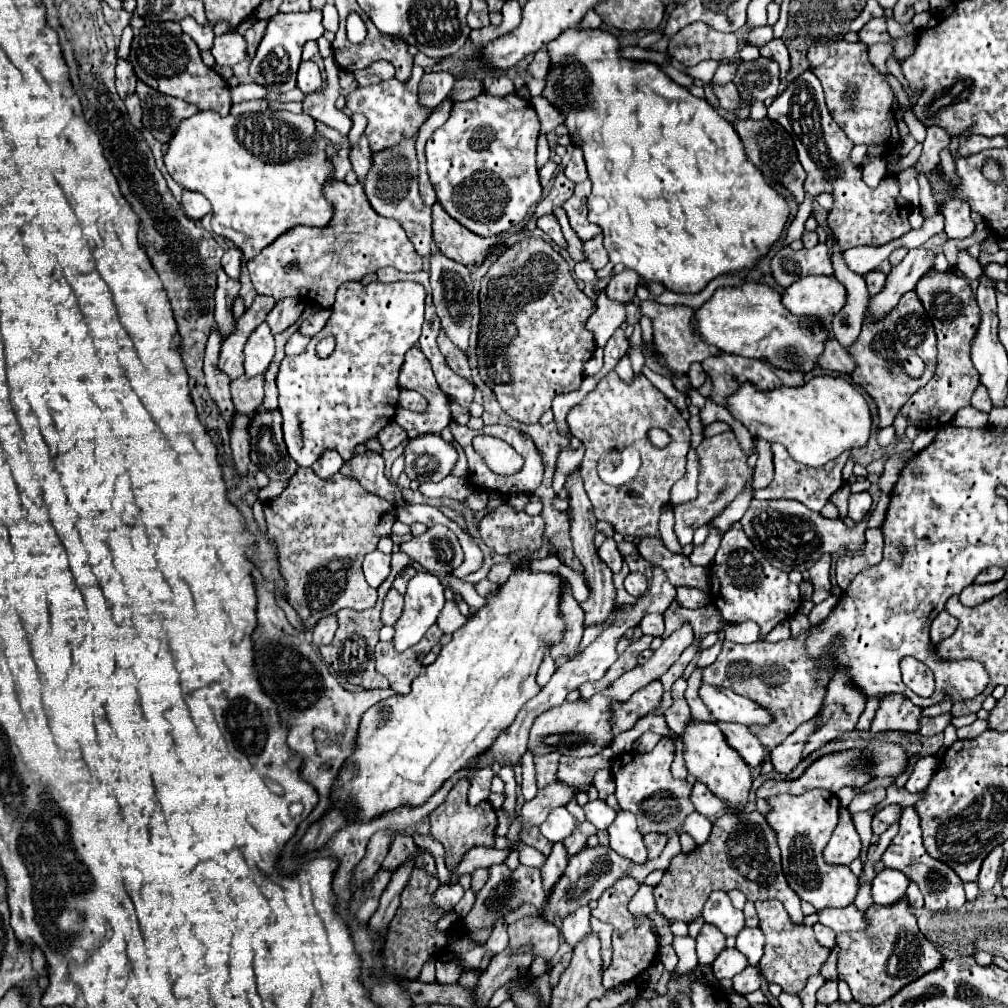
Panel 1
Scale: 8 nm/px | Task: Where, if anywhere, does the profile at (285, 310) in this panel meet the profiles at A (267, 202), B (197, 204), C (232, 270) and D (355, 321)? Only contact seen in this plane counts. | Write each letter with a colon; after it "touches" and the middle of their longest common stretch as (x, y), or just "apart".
A: apart
B: apart
C: apart
D: apart

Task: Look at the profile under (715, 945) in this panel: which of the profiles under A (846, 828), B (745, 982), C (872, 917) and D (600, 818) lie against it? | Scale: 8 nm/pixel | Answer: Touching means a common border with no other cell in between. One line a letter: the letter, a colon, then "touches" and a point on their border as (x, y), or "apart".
A: apart
B: apart
C: apart
D: apart

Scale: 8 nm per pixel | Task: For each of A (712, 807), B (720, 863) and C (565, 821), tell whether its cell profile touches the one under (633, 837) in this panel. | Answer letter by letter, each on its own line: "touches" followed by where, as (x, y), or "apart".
A: apart
B: apart
C: apart

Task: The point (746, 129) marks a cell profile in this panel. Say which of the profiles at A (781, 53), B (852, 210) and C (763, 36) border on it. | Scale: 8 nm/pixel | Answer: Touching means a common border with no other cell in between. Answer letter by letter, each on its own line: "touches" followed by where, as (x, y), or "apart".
A: apart
B: touches (796, 154)
C: apart

